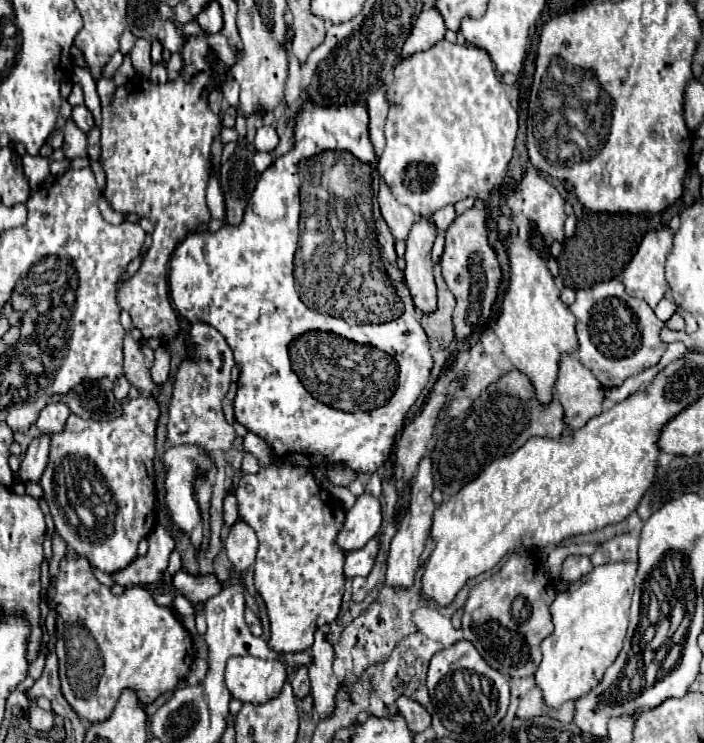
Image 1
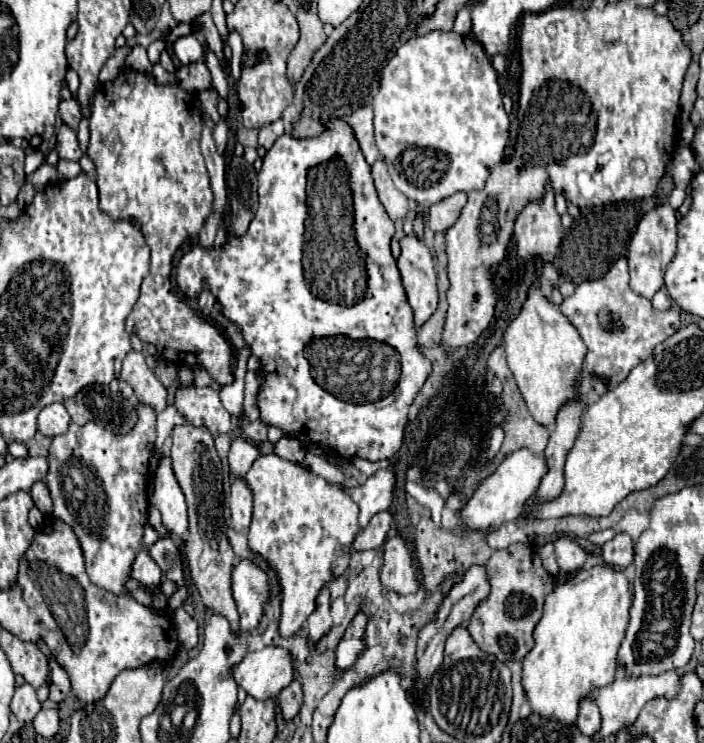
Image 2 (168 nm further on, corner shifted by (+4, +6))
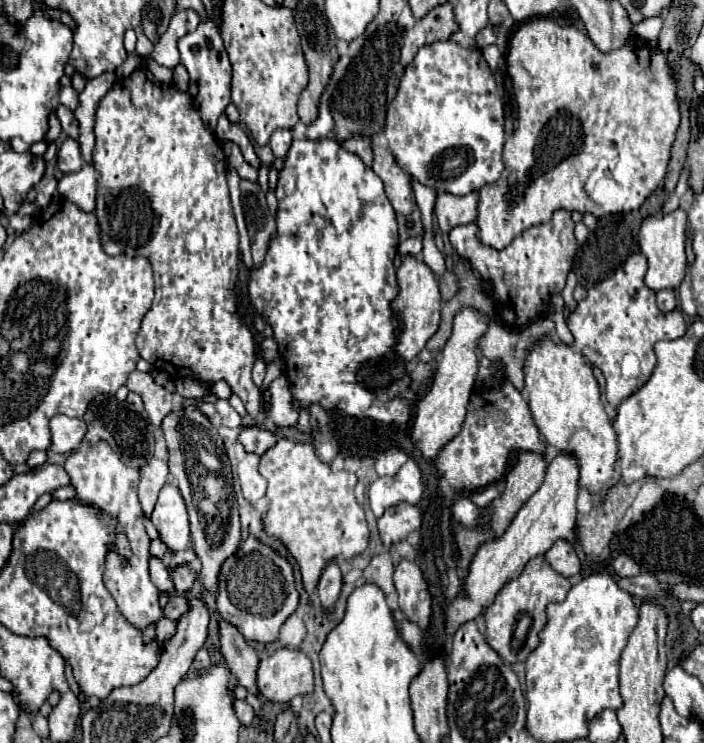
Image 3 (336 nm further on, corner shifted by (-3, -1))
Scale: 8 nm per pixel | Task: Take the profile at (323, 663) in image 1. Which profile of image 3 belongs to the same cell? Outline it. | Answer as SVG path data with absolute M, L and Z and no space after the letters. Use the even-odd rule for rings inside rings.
M337 560L327 562L327 566L321 572L319 584L317 584L317 594L319 594L319 600L325 608L331 608L335 604L335 600L341 592L341 584L343 584L343 576L341 576Z

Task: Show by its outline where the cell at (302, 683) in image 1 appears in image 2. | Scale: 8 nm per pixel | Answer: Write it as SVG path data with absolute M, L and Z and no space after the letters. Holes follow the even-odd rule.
M294 679L288 687L284 687L278 695L278 701L280 701L280 707L282 707L282 715L286 721L294 719L300 711L300 705L302 705L302 683L298 679Z

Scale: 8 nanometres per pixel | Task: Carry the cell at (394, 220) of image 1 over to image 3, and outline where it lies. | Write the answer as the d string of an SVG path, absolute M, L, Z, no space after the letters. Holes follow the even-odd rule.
M373 146L373 166L371 168L383 180L385 194L389 202L393 204L395 212L403 216L411 216L413 188L409 182L409 174L401 170L401 166L395 162L395 156L383 146Z

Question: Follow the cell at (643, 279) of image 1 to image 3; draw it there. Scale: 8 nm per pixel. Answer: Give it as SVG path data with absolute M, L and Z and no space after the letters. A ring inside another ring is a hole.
M675 210L671 214L665 214L663 218L645 218L641 232L639 232L639 248L649 260L649 270L645 274L645 284L659 292L665 288L679 288L683 276L685 276L685 230L687 230L687 212L685 210Z

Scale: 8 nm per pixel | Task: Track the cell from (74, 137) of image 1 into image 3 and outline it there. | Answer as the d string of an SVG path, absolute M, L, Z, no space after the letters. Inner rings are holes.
M67 138L63 142L63 146L57 152L57 162L59 162L59 170L63 174L71 174L71 172L79 172L83 166L83 158L79 152L79 144L73 138Z

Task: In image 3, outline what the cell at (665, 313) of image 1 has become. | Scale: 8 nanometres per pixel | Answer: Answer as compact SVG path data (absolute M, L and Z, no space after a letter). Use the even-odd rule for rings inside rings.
M659 290L657 292L657 306L663 312L671 312L677 308L677 296L673 290Z

